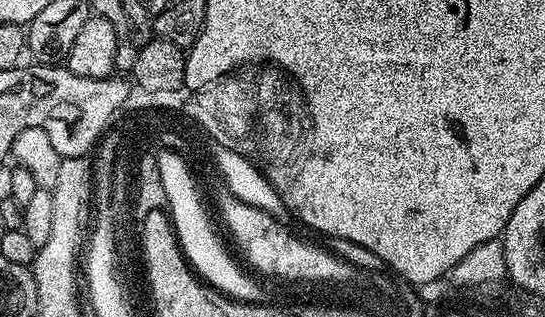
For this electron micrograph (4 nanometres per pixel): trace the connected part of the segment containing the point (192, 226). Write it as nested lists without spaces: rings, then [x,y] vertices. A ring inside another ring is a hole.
[[[166,149],[161,150],[157,160],[174,232],[177,234],[178,241],[185,245],[194,263],[201,268],[201,273],[207,276],[211,287],[225,296],[258,299],[262,291],[254,288],[254,284],[250,284],[250,280],[246,280],[246,276],[242,276],[230,260],[227,260],[225,253],[228,249],[227,245],[221,237],[218,238],[219,233],[216,228],[206,228],[206,220],[202,220],[202,212],[198,212],[198,200],[194,197],[193,181],[187,175],[184,160]]]

